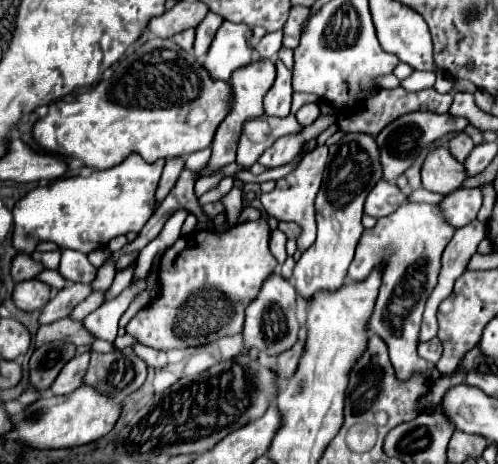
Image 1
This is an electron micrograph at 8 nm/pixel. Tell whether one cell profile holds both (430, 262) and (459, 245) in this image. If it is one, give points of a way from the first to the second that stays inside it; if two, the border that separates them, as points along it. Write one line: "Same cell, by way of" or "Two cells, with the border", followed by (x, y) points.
Two cells, with the border (420, 341), (419, 335), (425, 305), (437, 284), (443, 251), (453, 238), (456, 230)

